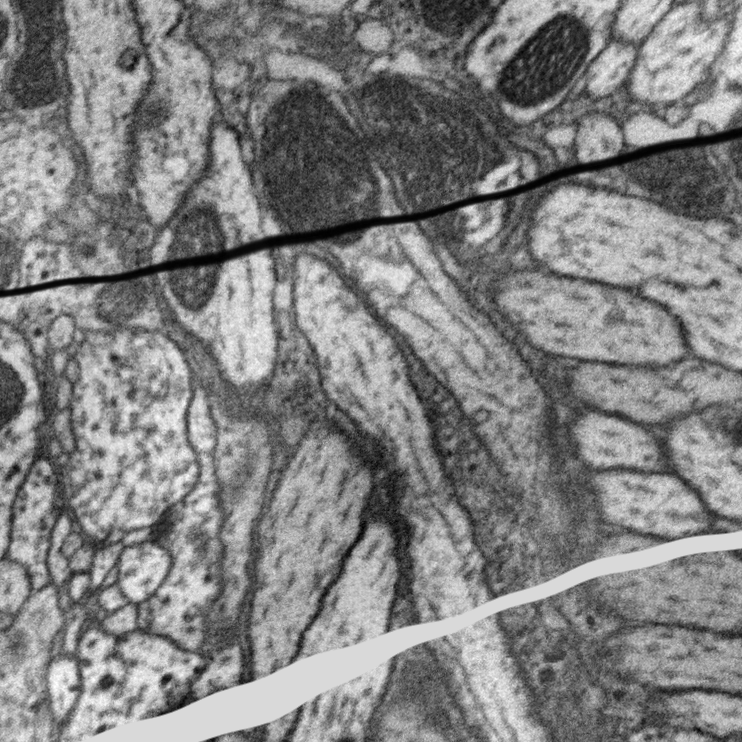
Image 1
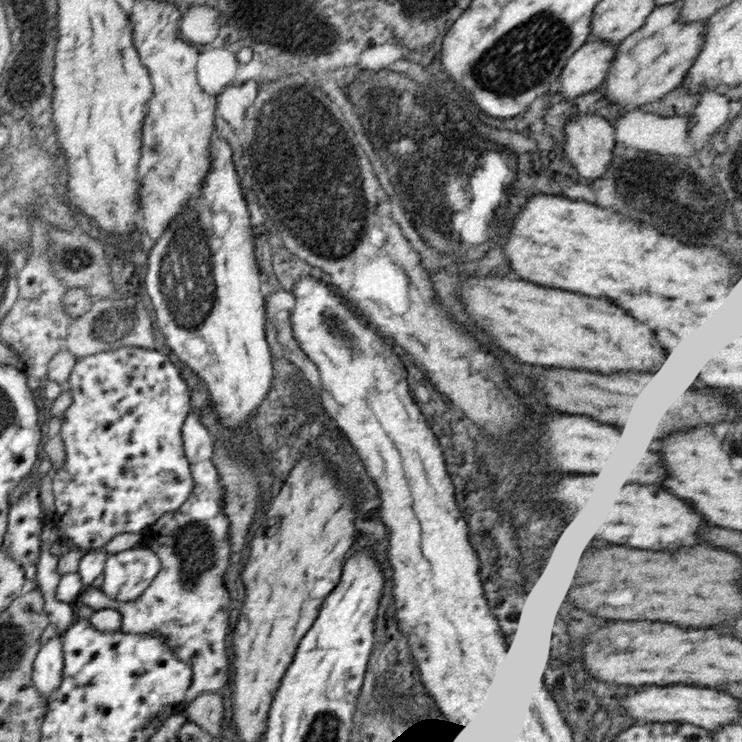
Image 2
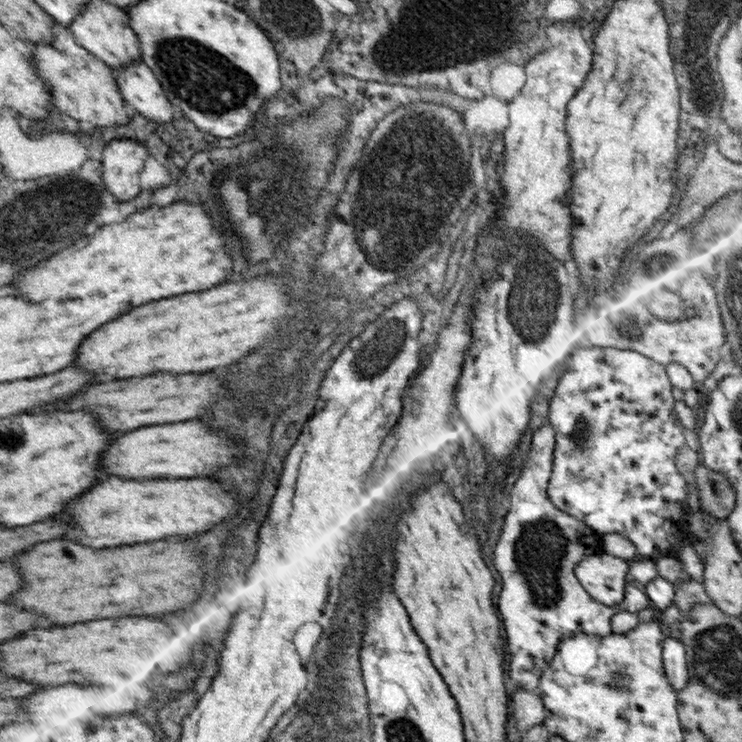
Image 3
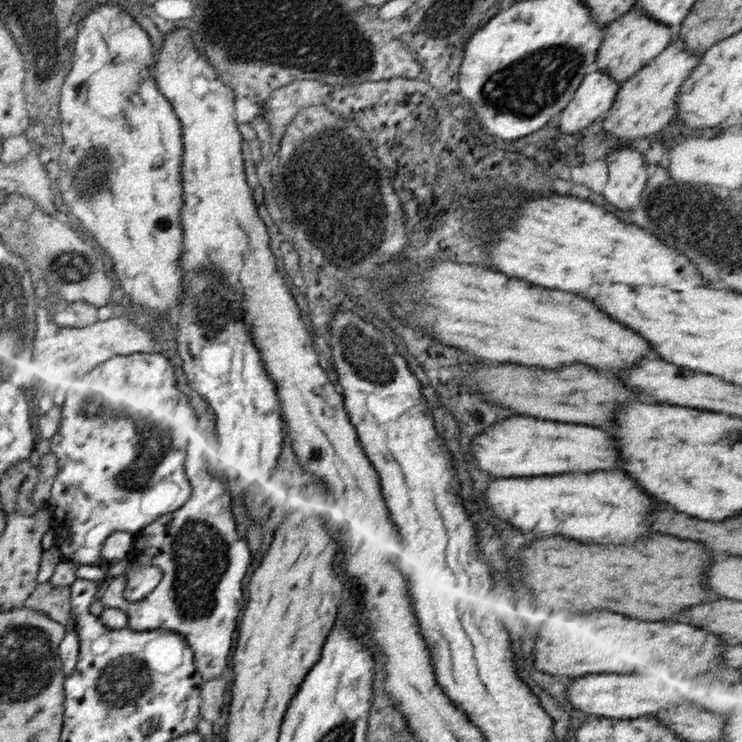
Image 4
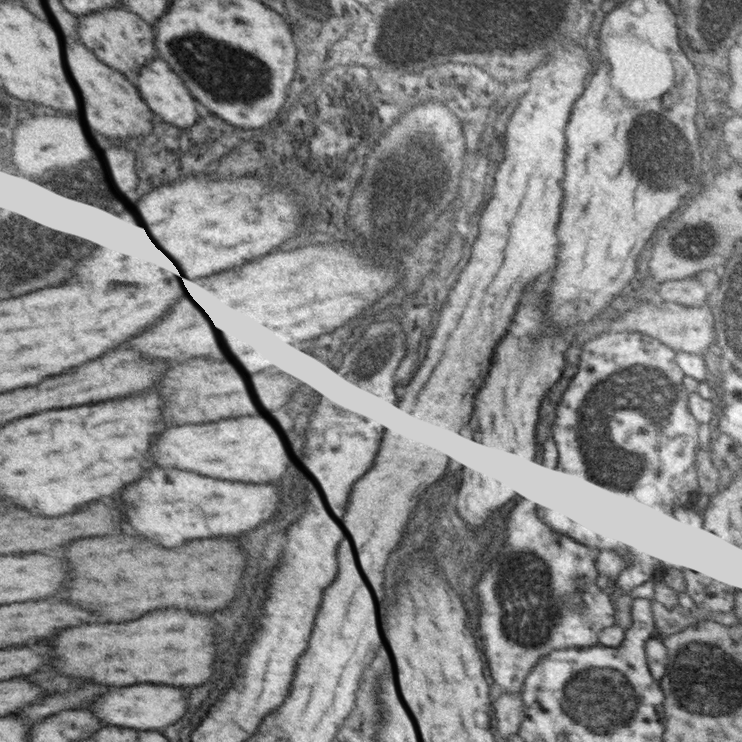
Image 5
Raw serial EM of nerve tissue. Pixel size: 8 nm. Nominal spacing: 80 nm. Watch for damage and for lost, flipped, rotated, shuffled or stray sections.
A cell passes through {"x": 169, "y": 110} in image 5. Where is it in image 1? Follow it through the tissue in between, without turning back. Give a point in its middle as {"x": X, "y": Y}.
{"x": 607, "y": 71}

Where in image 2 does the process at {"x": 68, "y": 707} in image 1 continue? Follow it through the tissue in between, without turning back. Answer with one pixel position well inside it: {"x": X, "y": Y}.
{"x": 48, "y": 670}

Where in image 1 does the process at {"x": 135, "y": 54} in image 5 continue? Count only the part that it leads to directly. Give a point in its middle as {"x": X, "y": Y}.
{"x": 645, "y": 0}

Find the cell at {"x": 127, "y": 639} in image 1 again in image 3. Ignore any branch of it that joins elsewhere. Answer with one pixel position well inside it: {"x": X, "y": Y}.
{"x": 608, "y": 696}

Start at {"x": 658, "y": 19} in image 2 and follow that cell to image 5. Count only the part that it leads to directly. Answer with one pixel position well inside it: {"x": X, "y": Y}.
{"x": 113, "y": 106}

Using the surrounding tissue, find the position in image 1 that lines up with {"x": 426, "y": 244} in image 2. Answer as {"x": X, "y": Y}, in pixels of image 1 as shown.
{"x": 437, "y": 233}

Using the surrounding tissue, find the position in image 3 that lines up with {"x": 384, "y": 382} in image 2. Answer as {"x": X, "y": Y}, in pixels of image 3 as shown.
{"x": 343, "y": 391}

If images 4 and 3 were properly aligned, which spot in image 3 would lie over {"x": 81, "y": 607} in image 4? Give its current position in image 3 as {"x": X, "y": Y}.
{"x": 660, "y": 607}

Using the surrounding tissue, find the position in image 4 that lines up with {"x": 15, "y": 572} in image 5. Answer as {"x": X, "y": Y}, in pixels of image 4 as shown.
{"x": 732, "y": 570}

